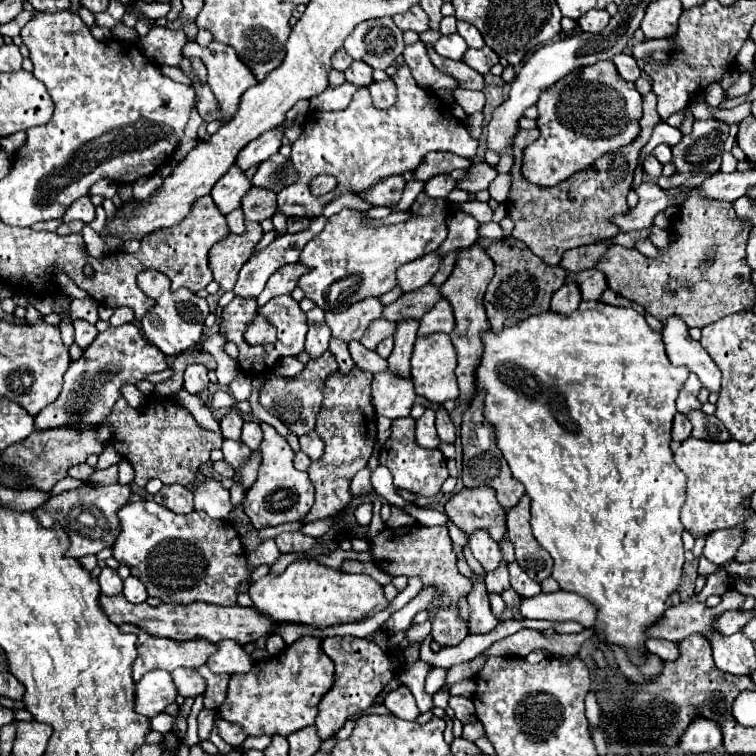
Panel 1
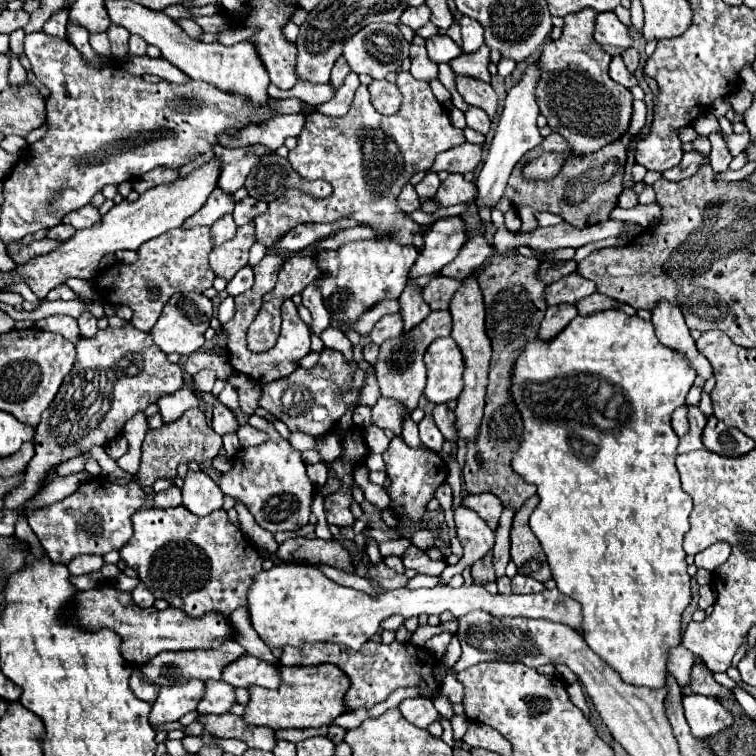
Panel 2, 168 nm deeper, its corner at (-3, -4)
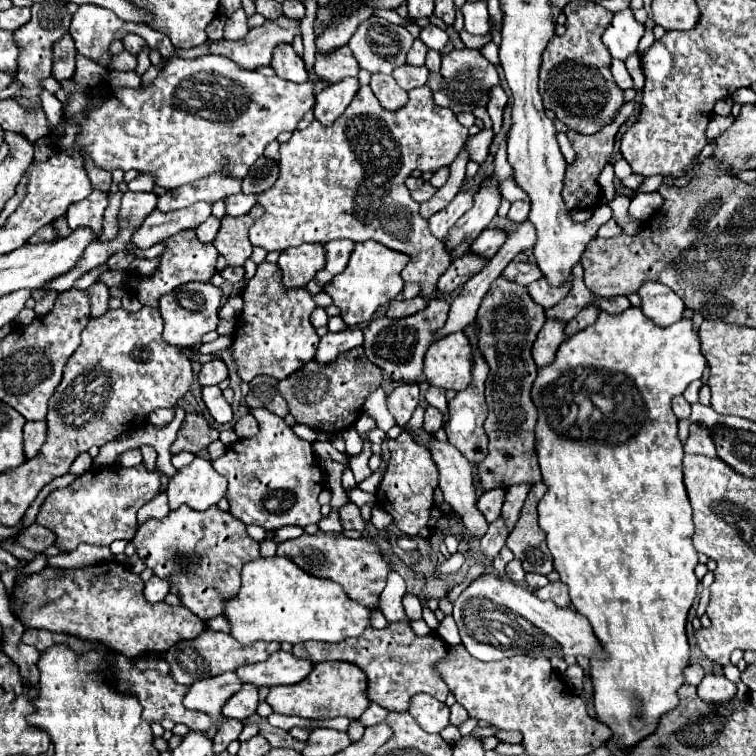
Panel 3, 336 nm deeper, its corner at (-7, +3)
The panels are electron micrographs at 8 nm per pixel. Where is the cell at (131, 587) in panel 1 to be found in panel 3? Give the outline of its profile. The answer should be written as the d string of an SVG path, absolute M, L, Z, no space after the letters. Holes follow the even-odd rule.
M153 575L147 583L145 583L145 591L143 591L143 595L145 595L145 599L149 601L149 603L159 603L159 601L163 601L163 597L169 593L169 583L165 581L165 579L159 579L157 575Z

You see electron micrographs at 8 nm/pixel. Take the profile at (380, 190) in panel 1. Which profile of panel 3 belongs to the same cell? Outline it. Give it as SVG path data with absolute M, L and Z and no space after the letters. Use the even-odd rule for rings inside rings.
M425 183L423 187L419 187L419 189L415 189L413 193L411 193L411 197L417 201L417 203L423 203L423 201L427 201L427 199L431 199L433 197L433 193L435 193L437 189L431 185L431 183Z

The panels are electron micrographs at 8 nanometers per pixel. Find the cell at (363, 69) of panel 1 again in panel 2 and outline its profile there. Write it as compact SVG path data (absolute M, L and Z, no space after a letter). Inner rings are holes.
M355 72L347 74L343 86L339 90L335 90L335 96L329 102L319 104L315 110L321 112L321 114L325 114L325 116L331 116L331 118L347 114L347 110L349 110L349 106L353 102L353 94L355 94L357 86L359 86L359 76Z

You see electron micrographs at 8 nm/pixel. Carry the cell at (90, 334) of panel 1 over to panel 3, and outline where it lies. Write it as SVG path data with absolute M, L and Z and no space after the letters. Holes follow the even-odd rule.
M99 281L87 289L87 295L89 295L89 303L91 303L91 317L101 317L107 311L109 287Z

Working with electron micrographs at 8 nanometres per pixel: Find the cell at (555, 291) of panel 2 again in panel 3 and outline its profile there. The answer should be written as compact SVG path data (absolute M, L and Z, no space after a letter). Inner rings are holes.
M573 275L569 277L567 283L563 283L563 287L553 287L545 279L539 279L539 281L531 283L527 289L529 289L529 293L531 293L531 297L533 297L535 303L539 303L545 309L549 309L555 303L559 303L563 297L567 297L569 291L571 291L571 287L573 287Z

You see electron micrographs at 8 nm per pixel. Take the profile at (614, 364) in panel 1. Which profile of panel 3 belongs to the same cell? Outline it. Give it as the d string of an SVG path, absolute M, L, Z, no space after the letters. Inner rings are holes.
M629 307L629 309L625 309L625 311L619 313L619 315L609 315L609 313L601 311L599 317L597 317L597 321L595 321L595 325L589 325L587 329L581 329L579 333L567 337L567 339L561 343L555 361L553 361L551 365L545 365L545 367L539 367L539 369L537 369L537 377L535 377L533 387L531 387L531 399L533 399L535 407L539 409L539 421L537 421L537 427L535 427L535 447L537 447L537 457L539 457L539 467L541 467L543 483L547 485L547 493L543 495L543 499L539 501L539 507L537 507L537 511L539 511L539 527L541 527L541 529L545 531L545 535L547 535L547 547L549 547L549 551L551 551L551 555L553 555L555 569L557 569L561 581L569 587L569 595L571 595L573 607L575 607L581 615L585 615L585 617L589 619L589 623L591 623L591 627L593 627L597 639L601 641L601 645L605 647L605 653L609 655L609 661L591 661L591 677L593 677L593 689L595 689L595 713L597 713L597 719L611 727L613 737L611 737L609 745L615 745L615 747L619 745L619 749L625 749L625 747L629 747L629 745L635 745L637 741L641 741L643 737L647 737L649 733L653 733L655 727L657 727L657 723L659 723L659 717L661 717L663 713L671 711L671 709L679 703L679 699L677 699L677 689L685 683L685 679L683 679L683 667L689 663L689 655L691 655L691 649L689 649L689 643L687 643L687 635L685 635L685 621L687 621L687 613L689 613L689 609L691 609L691 605L693 605L693 599L695 599L695 593L697 593L697 577L695 577L695 573L693 573L693 569L695 569L695 565L697 565L697 551L693 549L693 543L691 543L691 537L693 537L693 511L691 511L689 497L687 497L685 485L683 485L683 473L681 473L683 443L681 443L679 433L677 433L677 417L675 417L675 413L671 411L671 399L673 399L675 395L681 395L681 393L687 389L687 385L689 385L691 381L699 379L701 373L703 373L703 369L705 369L705 357L701 355L701 343L699 343L699 337L693 335L693 323L691 323L689 319L681 319L681 321L669 325L669 327L657 327L647 315L643 315L643 311L641 311L639 307ZM597 395L603 395L603 397L605 397L603 401L607 401L607 397L611 397L611 401L615 401L615 405L609 407L609 409L597 407L597 405L595 405ZM635 703L639 703L639 707L641 707L639 719L635 717L635 711L633 711Z

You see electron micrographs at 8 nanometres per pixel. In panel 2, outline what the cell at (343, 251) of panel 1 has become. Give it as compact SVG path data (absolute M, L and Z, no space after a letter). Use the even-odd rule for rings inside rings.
M361 240L349 242L339 250L323 250L315 256L319 268L331 276L319 280L319 288L333 320L355 322L371 310L377 302L397 298L407 282L407 274L417 260L419 250L415 246L391 244L391 240Z

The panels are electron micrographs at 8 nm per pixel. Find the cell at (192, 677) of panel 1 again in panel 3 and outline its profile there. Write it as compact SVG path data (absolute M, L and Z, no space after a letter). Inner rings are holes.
M243 683L243 689L239 689L239 693L235 693L235 697L227 701L227 705L223 705L223 717L231 717L239 721L247 719L251 713L255 713L257 703L259 703L257 687Z

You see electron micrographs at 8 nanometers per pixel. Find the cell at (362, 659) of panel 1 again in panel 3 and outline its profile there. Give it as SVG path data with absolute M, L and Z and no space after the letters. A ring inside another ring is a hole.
M389 623L387 629L369 627L361 637L339 643L307 641L303 645L295 645L291 653L311 663L347 661L357 665L367 675L367 699L389 711L407 711L409 699L417 693L429 693L437 701L445 701L449 695L447 683L443 681L443 677L439 677L439 671L435 669L435 663L447 655L445 641L435 633L419 637L407 623Z

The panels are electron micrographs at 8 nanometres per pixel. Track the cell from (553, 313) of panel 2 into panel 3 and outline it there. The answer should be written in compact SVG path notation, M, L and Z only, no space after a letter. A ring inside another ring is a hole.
M549 317L545 321L543 329L539 331L539 335L533 343L533 359L535 359L537 367L549 365L555 359L555 353L565 339L565 325L567 325L565 321L553 319L553 317Z

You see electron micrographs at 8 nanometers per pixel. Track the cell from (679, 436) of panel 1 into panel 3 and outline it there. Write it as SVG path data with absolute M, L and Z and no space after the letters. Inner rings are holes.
M679 395L673 399L673 413L677 415L677 419L689 419L691 415L691 405Z

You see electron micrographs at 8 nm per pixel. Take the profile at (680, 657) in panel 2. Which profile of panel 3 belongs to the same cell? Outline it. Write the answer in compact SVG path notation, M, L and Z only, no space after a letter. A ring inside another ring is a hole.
M691 663L691 665L687 665L687 669L683 671L683 675L685 675L685 683L689 683L689 685L699 685L701 683L701 679L703 679L703 675L705 675L705 671L701 669L701 665L697 665L697 663Z

